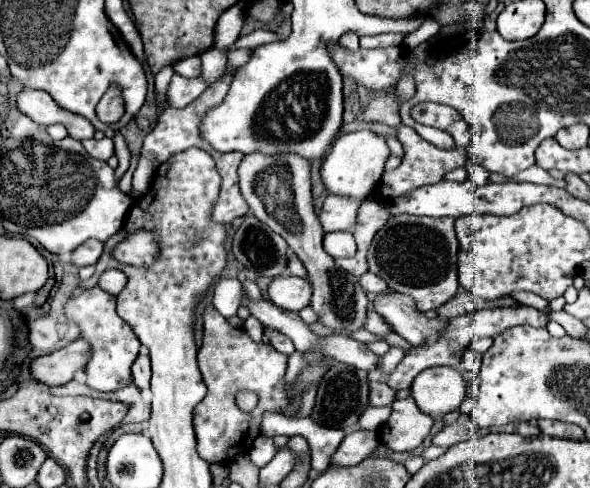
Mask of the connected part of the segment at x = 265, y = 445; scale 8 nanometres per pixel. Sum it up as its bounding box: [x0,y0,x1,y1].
[249,435,277,467]

